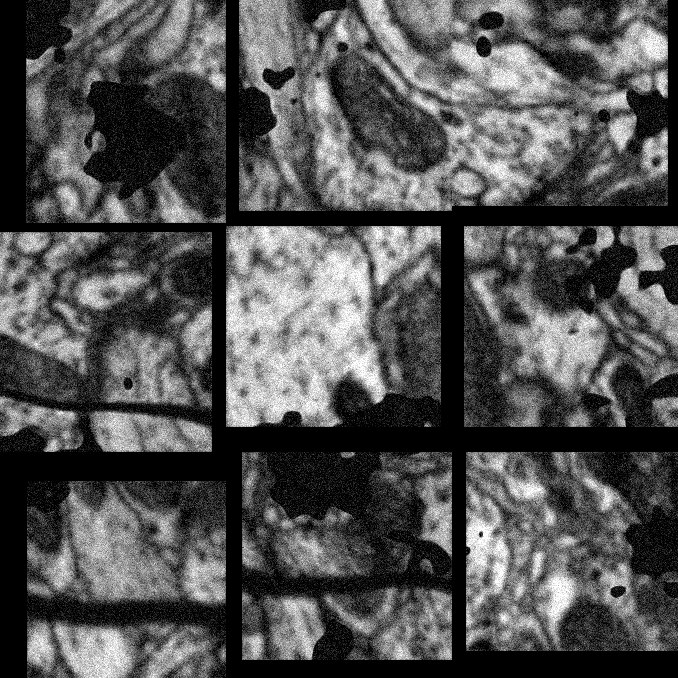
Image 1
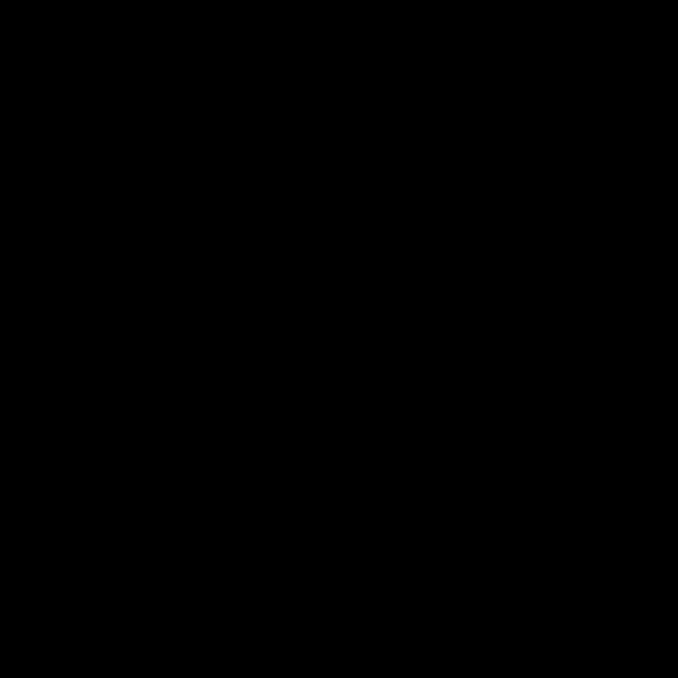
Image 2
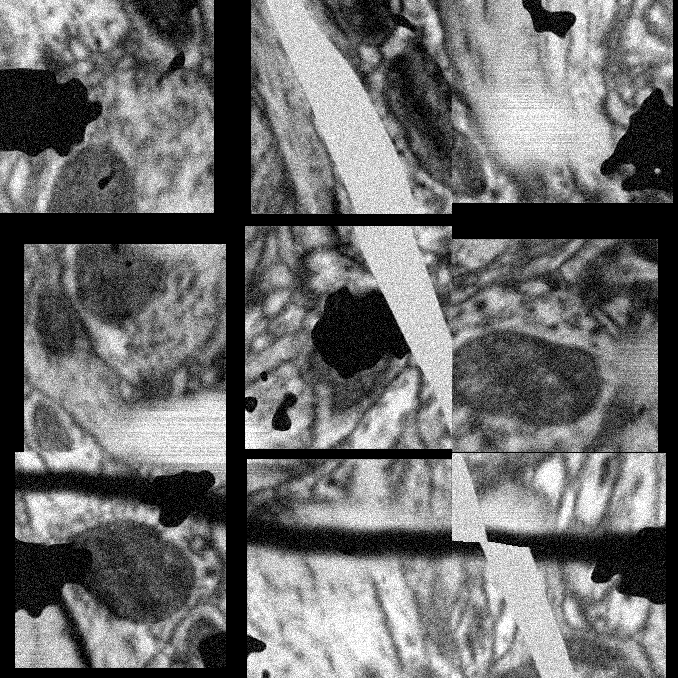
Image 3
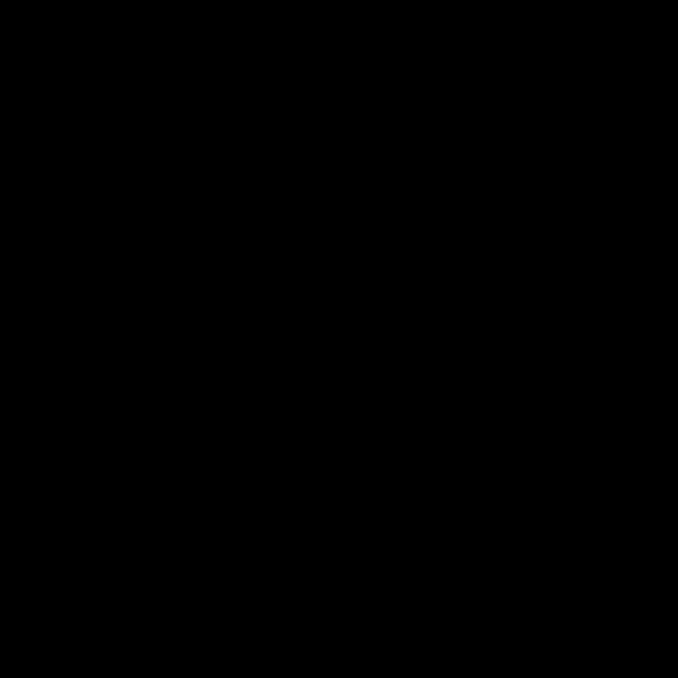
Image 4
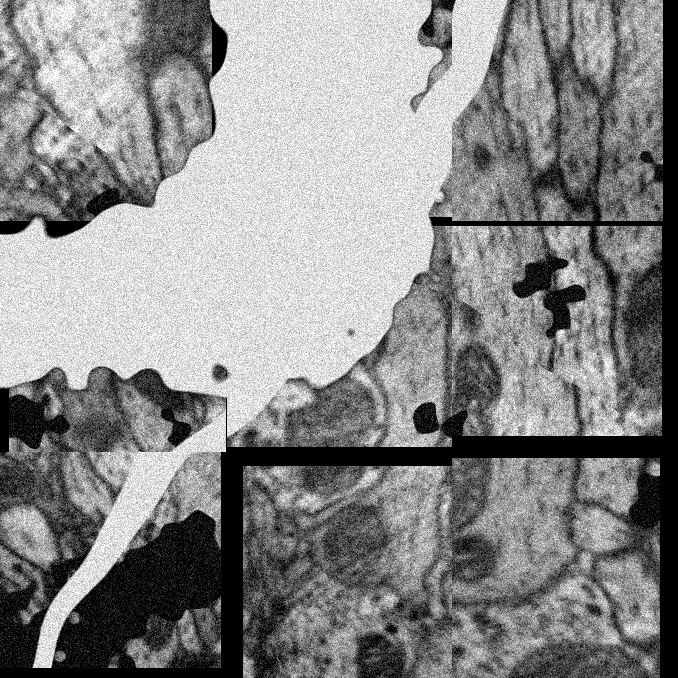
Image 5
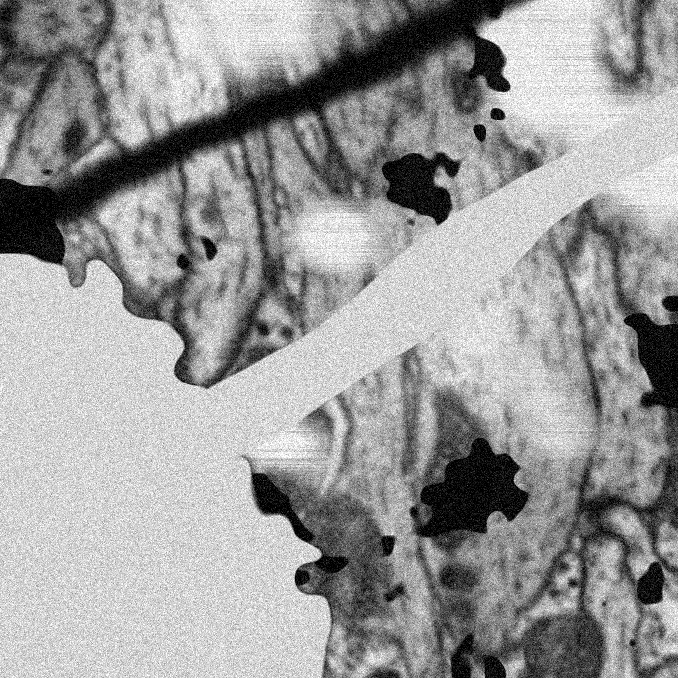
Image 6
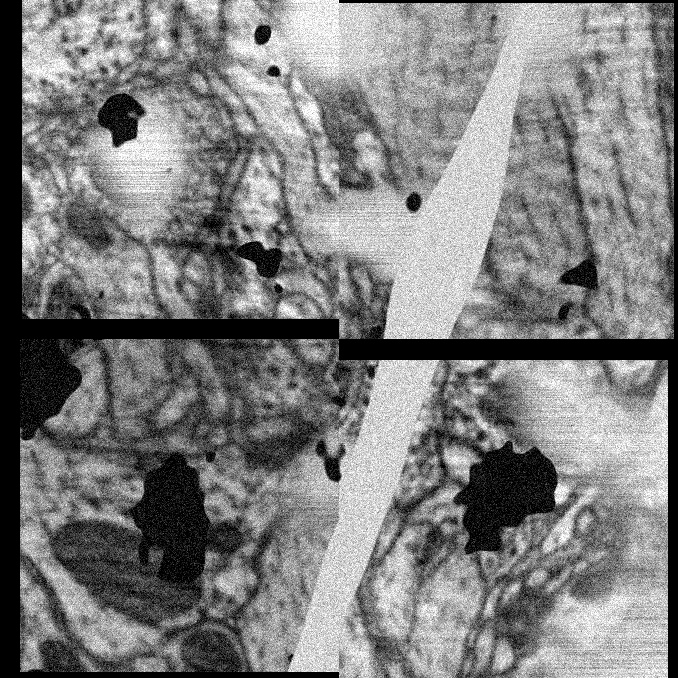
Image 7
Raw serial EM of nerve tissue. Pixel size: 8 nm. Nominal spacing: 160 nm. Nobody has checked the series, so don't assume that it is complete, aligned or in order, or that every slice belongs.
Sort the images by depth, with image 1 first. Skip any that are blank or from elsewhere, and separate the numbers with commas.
1, 3, 7, 5, 6

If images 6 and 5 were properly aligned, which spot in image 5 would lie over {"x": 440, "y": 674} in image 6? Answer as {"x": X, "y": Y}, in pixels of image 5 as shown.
{"x": 449, "y": 664}

